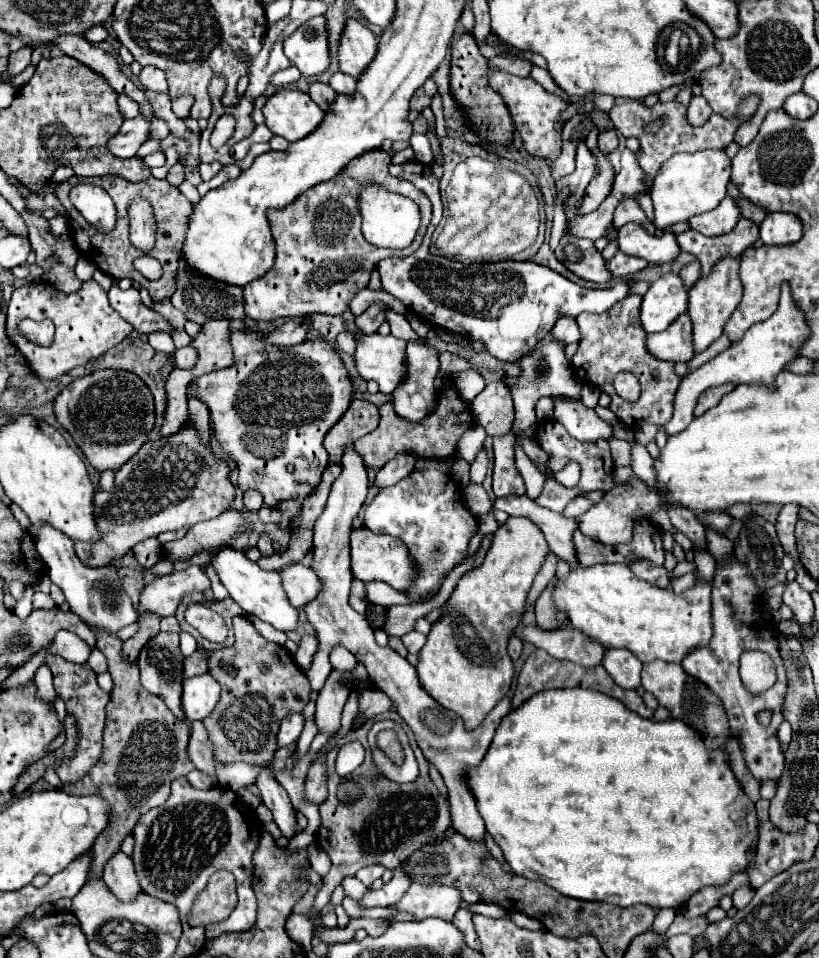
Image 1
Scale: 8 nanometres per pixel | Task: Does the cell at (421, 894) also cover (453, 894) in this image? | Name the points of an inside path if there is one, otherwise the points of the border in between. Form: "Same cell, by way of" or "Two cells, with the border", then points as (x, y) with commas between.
Same cell, by way of (437, 897)

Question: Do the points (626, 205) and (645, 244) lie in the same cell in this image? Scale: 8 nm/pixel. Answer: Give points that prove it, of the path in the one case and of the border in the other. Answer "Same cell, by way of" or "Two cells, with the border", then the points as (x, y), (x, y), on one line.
Two cells, with the border (619, 228), (630, 222), (642, 223), (647, 228), (647, 231), (650, 234), (655, 234)

